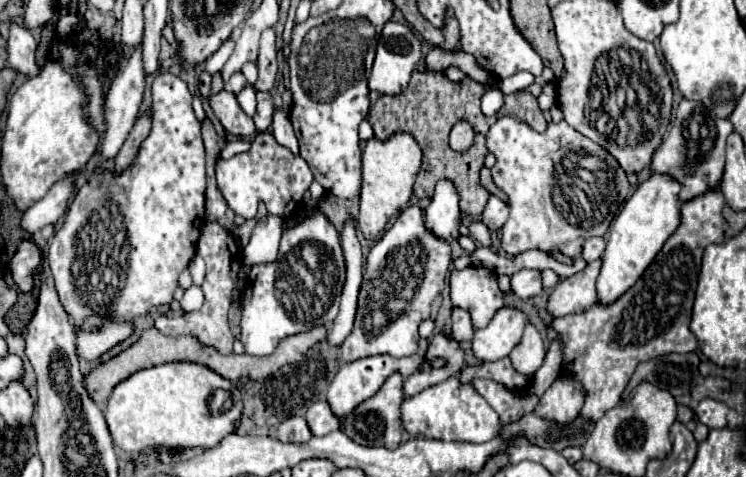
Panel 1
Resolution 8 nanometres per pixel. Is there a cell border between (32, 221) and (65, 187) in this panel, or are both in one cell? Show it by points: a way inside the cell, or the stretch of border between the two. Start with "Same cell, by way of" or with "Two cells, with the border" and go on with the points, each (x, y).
Same cell, by way of (51, 204)

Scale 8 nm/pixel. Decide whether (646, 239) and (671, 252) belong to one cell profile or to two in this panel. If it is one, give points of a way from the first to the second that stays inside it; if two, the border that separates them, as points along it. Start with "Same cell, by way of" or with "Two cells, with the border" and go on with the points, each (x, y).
Two cells, with the border (627, 291), (642, 277), (645, 270), (651, 265), (651, 262), (653, 262), (661, 248), (665, 245), (665, 242), (681, 225), (681, 206), (684, 203)

